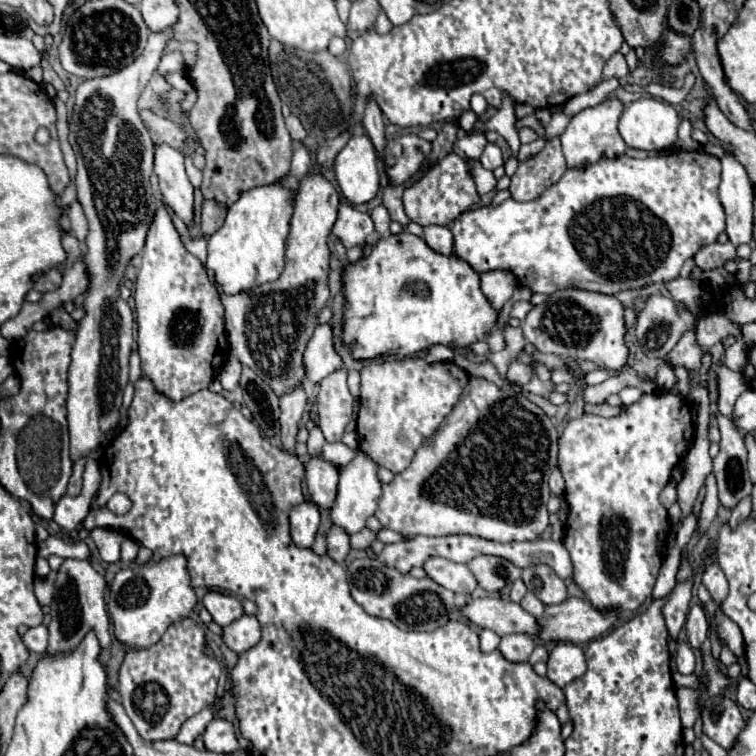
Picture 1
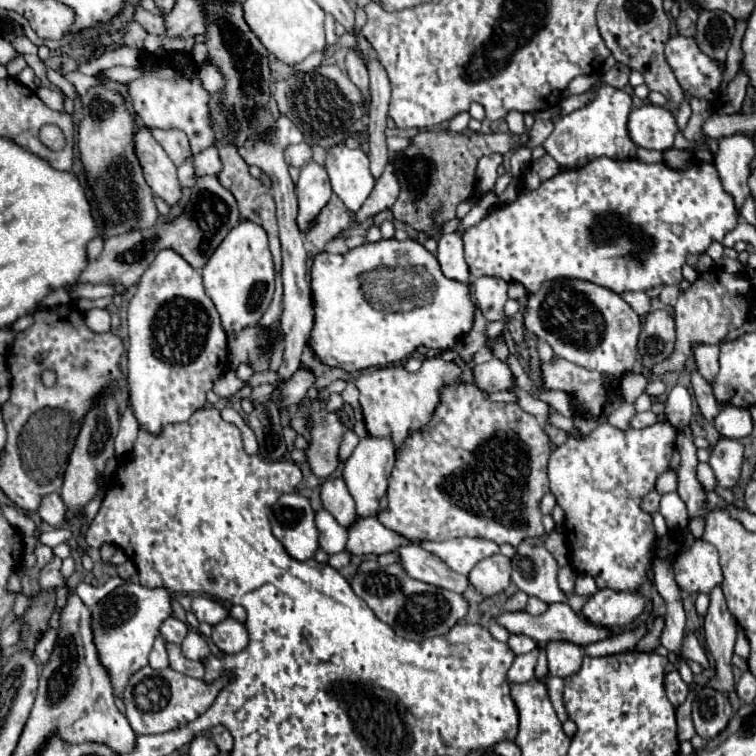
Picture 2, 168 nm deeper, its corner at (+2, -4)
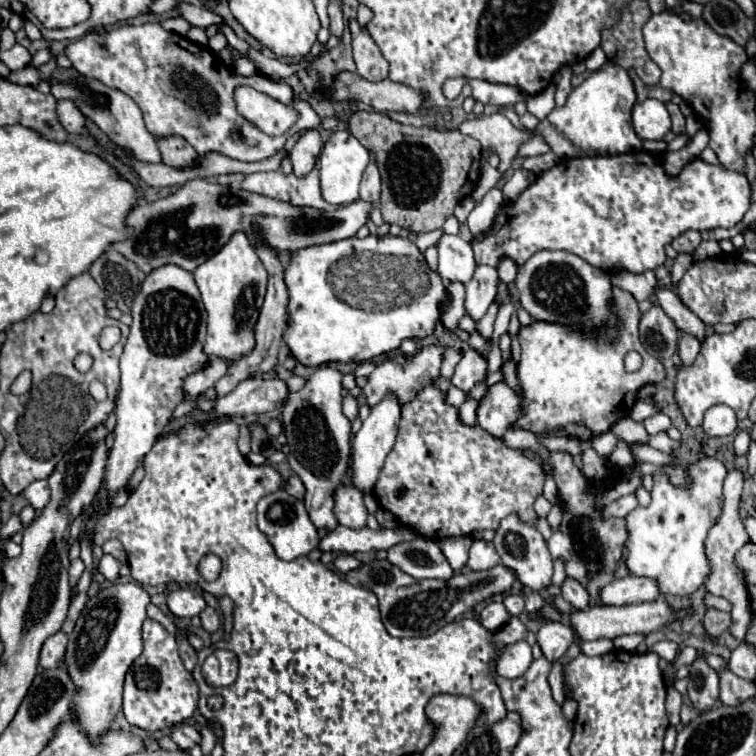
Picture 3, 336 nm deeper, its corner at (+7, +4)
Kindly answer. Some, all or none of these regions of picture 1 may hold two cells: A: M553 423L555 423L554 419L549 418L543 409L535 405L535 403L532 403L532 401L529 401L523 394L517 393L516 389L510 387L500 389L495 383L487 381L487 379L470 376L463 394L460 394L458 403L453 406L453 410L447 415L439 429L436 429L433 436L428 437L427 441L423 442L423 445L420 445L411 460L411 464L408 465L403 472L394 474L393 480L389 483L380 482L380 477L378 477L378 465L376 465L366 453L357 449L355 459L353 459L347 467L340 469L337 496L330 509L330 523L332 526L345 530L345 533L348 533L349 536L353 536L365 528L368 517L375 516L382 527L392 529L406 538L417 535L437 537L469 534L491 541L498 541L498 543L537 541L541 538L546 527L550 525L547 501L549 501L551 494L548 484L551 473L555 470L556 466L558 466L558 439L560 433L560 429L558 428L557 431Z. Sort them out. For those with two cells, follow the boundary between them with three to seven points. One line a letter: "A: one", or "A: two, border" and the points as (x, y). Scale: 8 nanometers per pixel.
A: two, border (382, 483), (378, 499), (374, 515)

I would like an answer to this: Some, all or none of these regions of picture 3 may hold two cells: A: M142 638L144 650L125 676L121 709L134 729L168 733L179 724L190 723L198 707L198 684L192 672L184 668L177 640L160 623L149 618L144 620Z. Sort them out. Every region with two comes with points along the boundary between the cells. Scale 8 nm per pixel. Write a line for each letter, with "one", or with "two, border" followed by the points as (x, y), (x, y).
A: one

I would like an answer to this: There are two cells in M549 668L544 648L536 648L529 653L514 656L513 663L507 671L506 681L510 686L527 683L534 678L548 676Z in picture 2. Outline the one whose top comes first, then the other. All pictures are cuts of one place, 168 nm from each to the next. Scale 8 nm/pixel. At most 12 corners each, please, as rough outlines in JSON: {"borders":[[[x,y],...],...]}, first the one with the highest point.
{"borders":[[[540,648],[514,656],[506,675],[510,686],[535,678]],[[540,648],[535,678],[548,676],[549,668],[544,648]]]}

